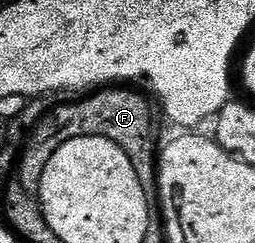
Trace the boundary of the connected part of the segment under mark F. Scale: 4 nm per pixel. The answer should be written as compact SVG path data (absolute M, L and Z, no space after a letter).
M107 86L102 90L92 91L84 100L76 104L63 104L55 108L35 129L23 148L23 157L19 160L17 180L28 189L34 189L45 174L45 166L49 166L49 158L65 146L65 142L73 142L73 138L105 138L121 150L125 150L125 158L133 162L133 170L137 170L137 178L148 198L159 195L159 173L157 171L157 144L155 148L155 116L151 113L151 104L131 86Z

